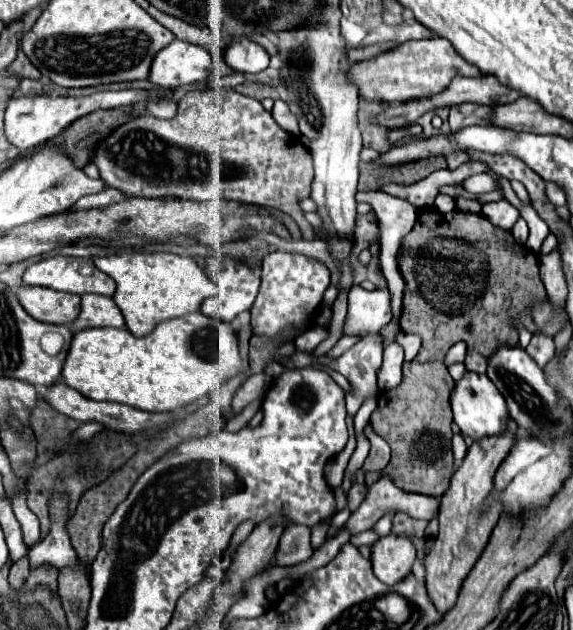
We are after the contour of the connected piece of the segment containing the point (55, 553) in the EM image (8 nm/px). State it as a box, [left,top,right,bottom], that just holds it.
[29,496,79,570]

